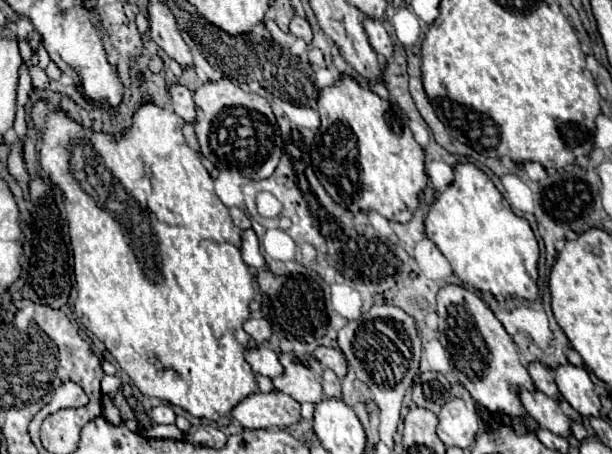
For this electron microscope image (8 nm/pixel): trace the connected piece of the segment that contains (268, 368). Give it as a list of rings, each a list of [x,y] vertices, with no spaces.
[[[264,345],[256,347],[256,349],[248,349],[246,351],[246,361],[250,363],[254,373],[266,375],[270,379],[280,377],[284,373],[284,367],[278,361],[278,355],[272,349],[266,349]]]

